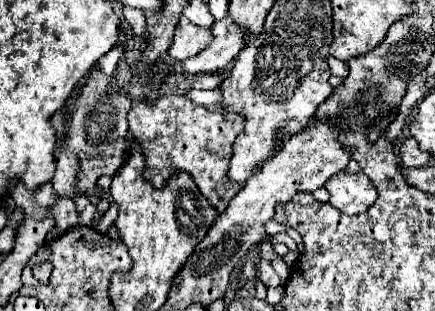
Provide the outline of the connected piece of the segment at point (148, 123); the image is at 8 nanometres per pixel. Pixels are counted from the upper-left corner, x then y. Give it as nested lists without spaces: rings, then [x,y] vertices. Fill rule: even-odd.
[[[163,96],[157,98],[153,106],[147,102],[135,104],[129,112],[129,128],[141,142],[147,158],[145,178],[157,188],[161,188],[177,168],[187,170],[195,178],[201,194],[219,212],[223,212],[229,200],[243,188],[243,184],[227,180],[229,150],[233,148],[237,134],[243,132],[243,116],[209,112],[203,106],[195,106],[185,96]]]

